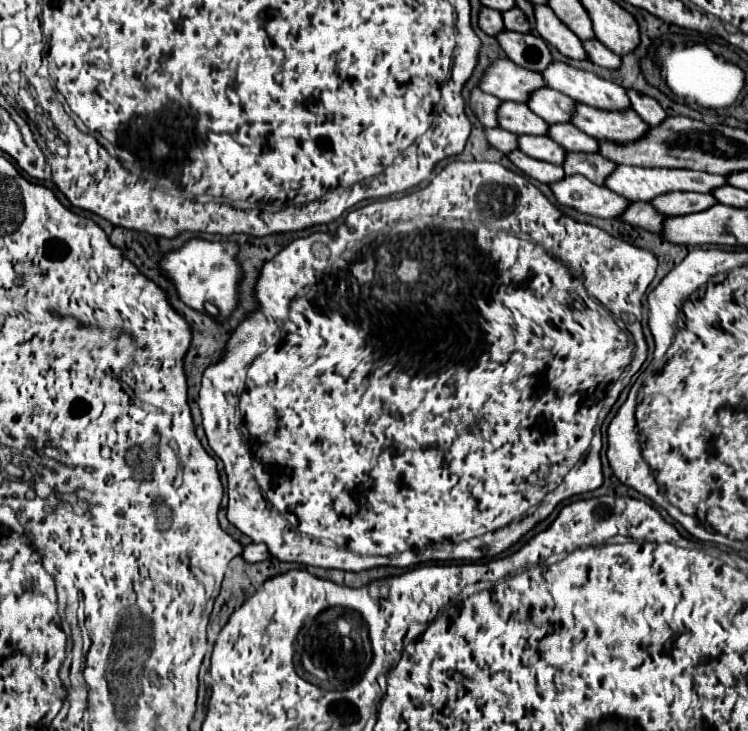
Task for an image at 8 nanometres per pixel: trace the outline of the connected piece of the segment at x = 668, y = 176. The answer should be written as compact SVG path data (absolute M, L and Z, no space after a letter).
M618 165L616 171L606 179L606 187L612 189L614 193L626 197L628 201L644 201L644 203L650 203L654 197L672 191L712 193L722 185L728 185L728 179L722 175L710 175L702 171L690 171L690 169L646 169L646 167L632 167L632 165Z

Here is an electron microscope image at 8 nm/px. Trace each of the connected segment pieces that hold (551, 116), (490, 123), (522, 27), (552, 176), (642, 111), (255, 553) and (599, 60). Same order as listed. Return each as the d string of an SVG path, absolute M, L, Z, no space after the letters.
M550 87L538 89L538 93L534 93L534 97L530 97L528 107L542 117L544 121L548 121L550 125L554 123L570 123L570 117L574 115L574 105L576 101L566 97L564 93L558 93Z
M472 89L470 93L470 107L476 113L476 117L480 119L480 123L490 129L490 127L498 127L498 107L502 101L498 101L498 97L484 93L482 89Z
M516 7L516 9L510 9L506 13L502 13L504 17L504 25L508 31L516 31L516 33L530 33L530 23L526 19L526 15Z
M518 149L512 151L508 157L524 175L528 175L530 179L536 179L540 183L552 185L552 183L556 183L556 181L560 181L564 177L564 169L562 167L546 163L546 161L532 159L532 157L528 157L526 153L522 153Z
M634 89L628 91L628 97L630 97L630 101L632 101L632 109L634 109L650 127L662 123L662 121L668 117L666 111L662 109L662 105L660 105L656 99L652 99L652 97L648 97L648 95L642 95L642 93L634 91Z
M250 543L250 545L244 547L242 557L244 557L244 561L248 561L248 563L258 563L258 561L270 559L270 551L268 551L266 545L262 545L262 543Z
M584 41L584 49L590 57L592 63L600 65L600 67L606 67L606 69L618 69L618 65L622 63L620 61L620 55L612 53L608 47L604 47L600 41Z

